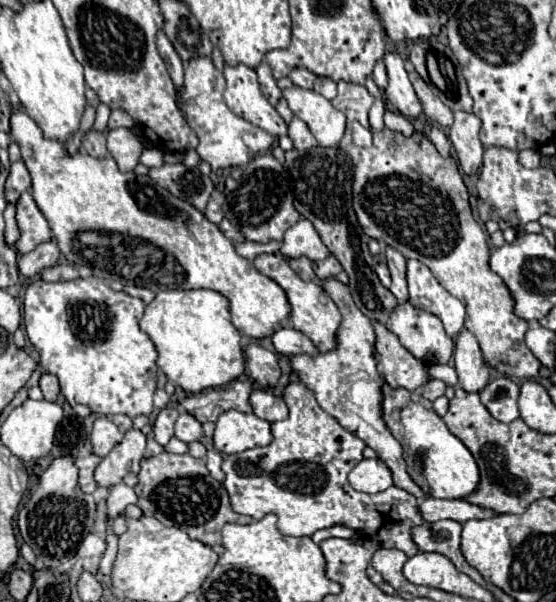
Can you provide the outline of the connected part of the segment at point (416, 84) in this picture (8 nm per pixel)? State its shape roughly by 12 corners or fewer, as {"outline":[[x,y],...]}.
{"outline":[[417,72],[411,84],[425,116],[443,128],[453,124],[453,112],[431,92]]}

